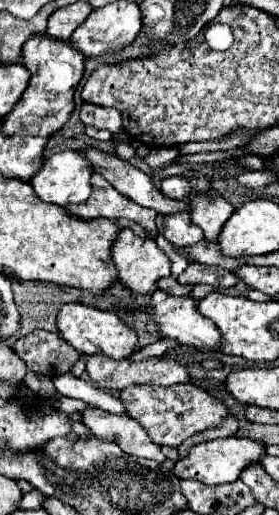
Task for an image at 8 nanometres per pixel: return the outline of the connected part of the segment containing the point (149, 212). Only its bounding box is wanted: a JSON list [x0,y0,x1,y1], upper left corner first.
[65,173,157,237]

